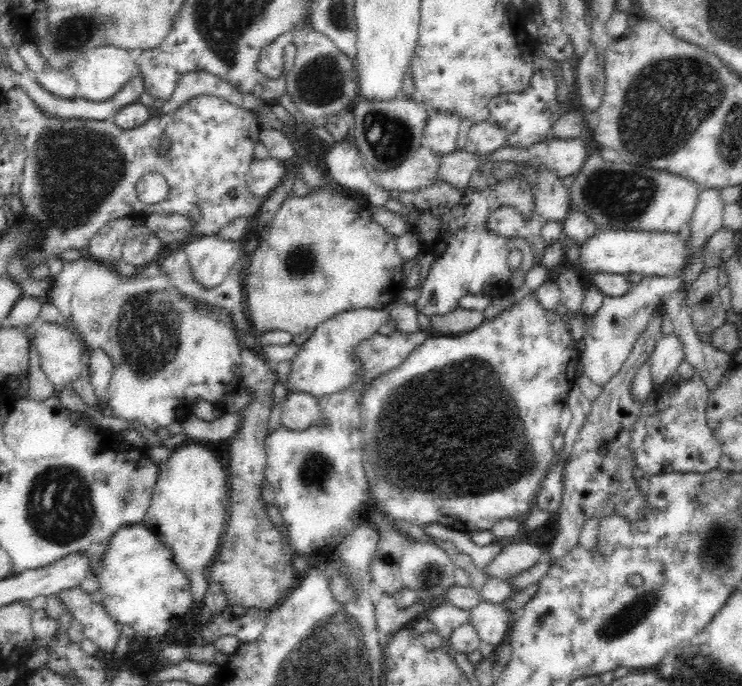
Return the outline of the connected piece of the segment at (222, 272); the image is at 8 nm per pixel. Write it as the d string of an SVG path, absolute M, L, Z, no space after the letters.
M202 235L184 244L193 280L205 291L220 289L231 269L240 261L244 241L224 240L218 235Z

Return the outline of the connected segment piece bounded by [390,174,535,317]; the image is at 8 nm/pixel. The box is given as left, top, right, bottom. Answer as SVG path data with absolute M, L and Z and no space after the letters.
M512 174L508 180L498 180L497 185L487 184L480 191L476 191L469 186L456 188L439 178L436 182L430 184L428 188L420 188L420 190L414 190L414 192L394 190L390 191L390 195L392 195L392 199L402 202L402 204L413 210L406 216L404 215L404 219L408 223L406 232L410 231L418 237L422 254L434 256L434 263L428 272L428 277L424 280L421 294L415 302L415 308L419 314L424 314L427 317L449 314L458 308L458 300L466 294L501 297L513 293L509 281L512 272L508 266L508 256L510 256L510 252L514 252L514 249L522 252L522 264L519 266L522 272L528 273L535 265L535 252L532 252L531 245L526 240L502 239L496 233L488 231L488 227L486 227L488 216L502 205L512 205L526 219L531 215L535 205L534 195L530 183L526 182L521 174Z

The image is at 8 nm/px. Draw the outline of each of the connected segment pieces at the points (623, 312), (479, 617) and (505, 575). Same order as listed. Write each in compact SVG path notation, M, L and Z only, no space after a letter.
M646 276L622 296L603 296L602 305L589 325L584 339L585 348L579 360L583 372L594 385L606 386L620 372L621 366L633 351L635 341L661 307L663 297L678 291L682 286L683 282L678 276Z
M482 601L468 610L468 622L486 644L501 643L509 634L512 620L511 612L503 603Z
M508 542L502 545L501 551L490 564L482 568L482 571L487 577L496 577L510 582L515 574L533 567L536 562L544 558L544 555L538 545L527 542Z

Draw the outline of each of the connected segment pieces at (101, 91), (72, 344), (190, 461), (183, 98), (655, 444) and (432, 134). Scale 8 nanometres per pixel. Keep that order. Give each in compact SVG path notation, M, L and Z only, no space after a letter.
M110 45L82 53L72 64L70 74L77 80L76 96L102 102L112 98L138 72L135 52Z
M44 322L35 329L33 343L38 350L41 369L54 385L54 395L58 397L82 372L80 342L66 327Z
M198 442L172 449L170 457L158 463L158 476L142 525L167 547L174 562L184 571L194 600L200 603L210 580L205 575L217 555L227 520L229 504L228 474L219 453Z
M190 71L183 74L172 96L158 103L159 112L167 115L180 108L190 98L200 95L218 96L243 109L253 112L257 110L259 114L272 115L270 113L271 103L260 100L250 93L240 92L224 78L221 79L206 71Z
M676 372L666 380L664 386L654 389L646 400L640 404L640 416L636 418L630 434L630 453L636 461L636 466L642 468L648 475L669 472L703 473L719 466L723 455L721 444L714 438L707 423L706 405L709 389L703 378L694 374L689 380L680 378Z
M437 111L427 116L423 130L424 144L440 155L456 151L456 140L462 118L446 111Z

